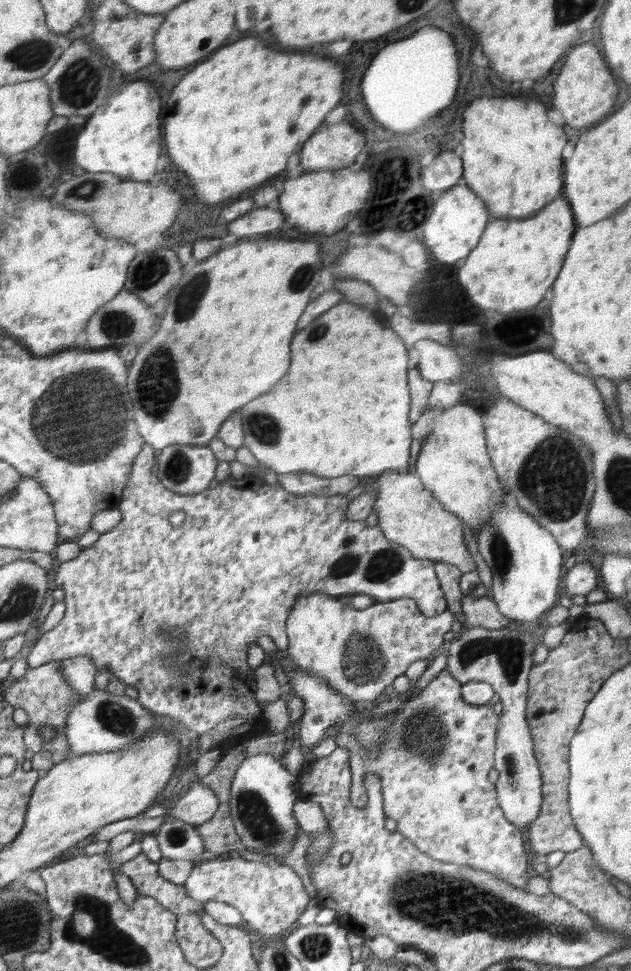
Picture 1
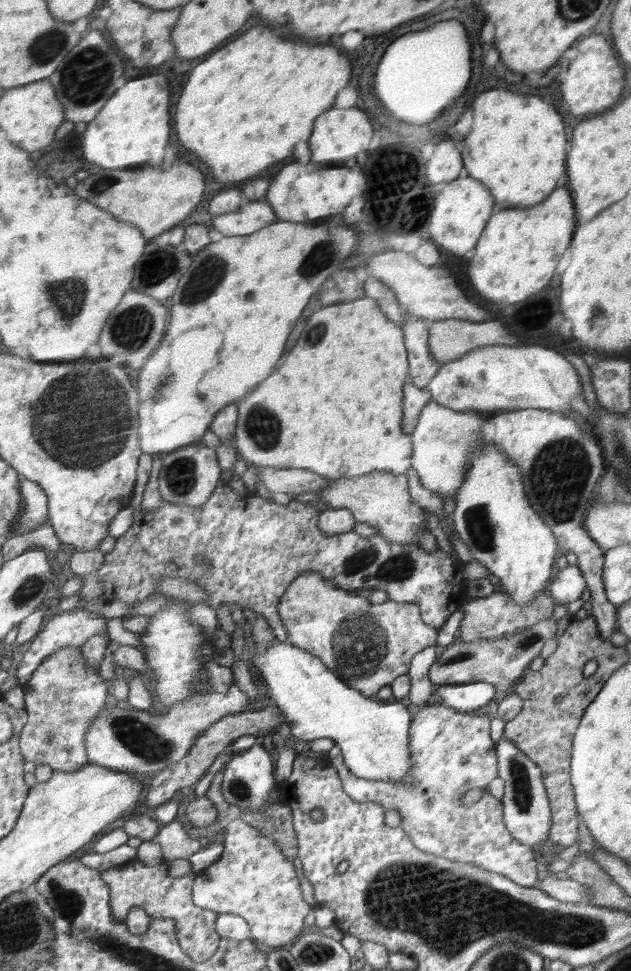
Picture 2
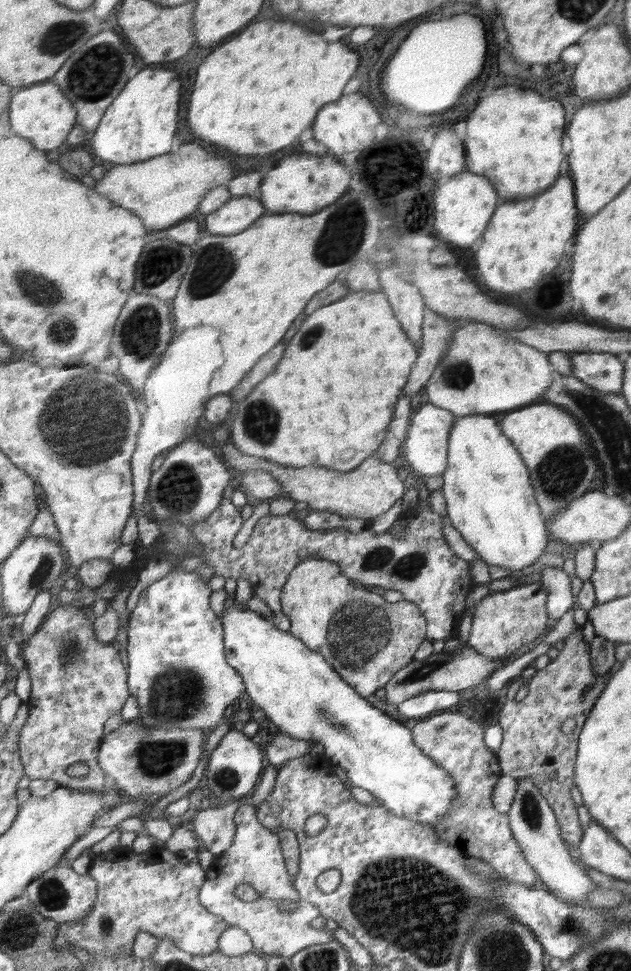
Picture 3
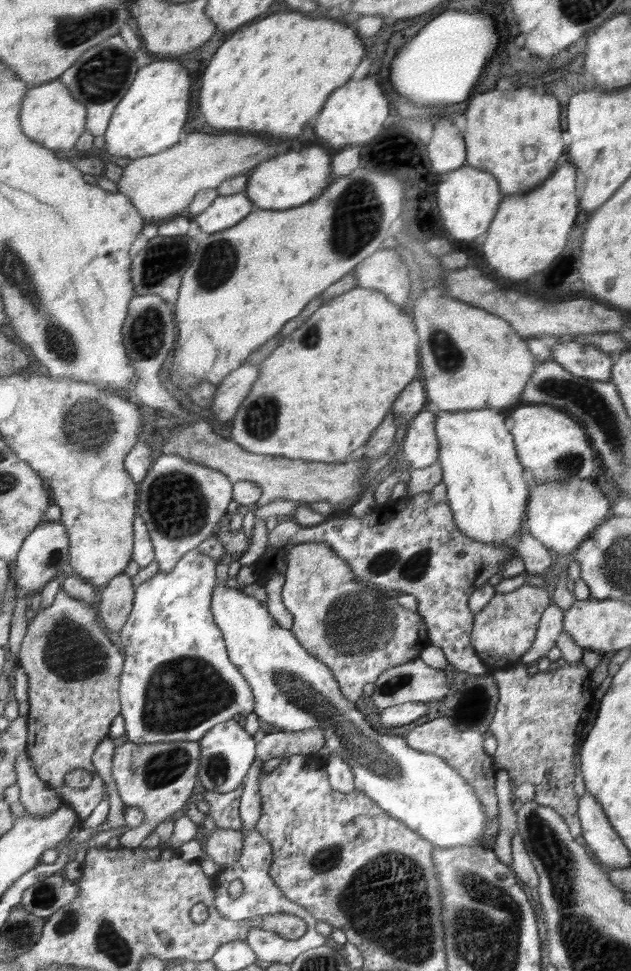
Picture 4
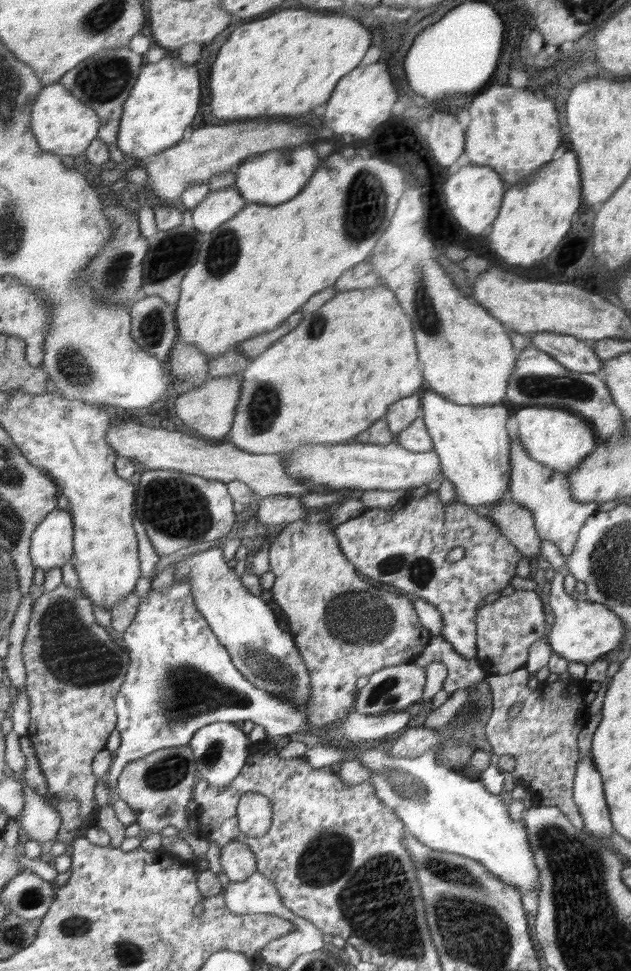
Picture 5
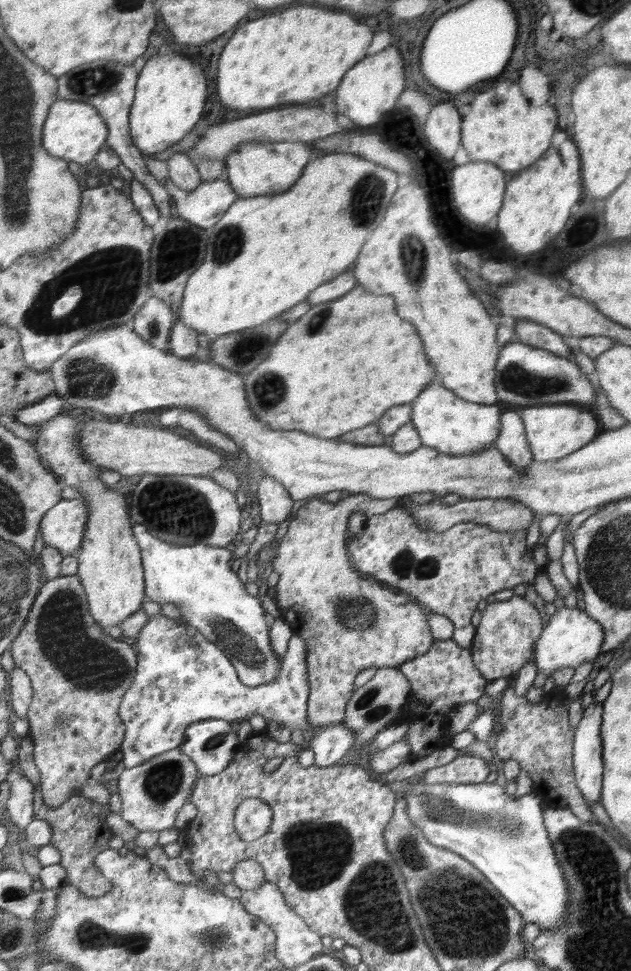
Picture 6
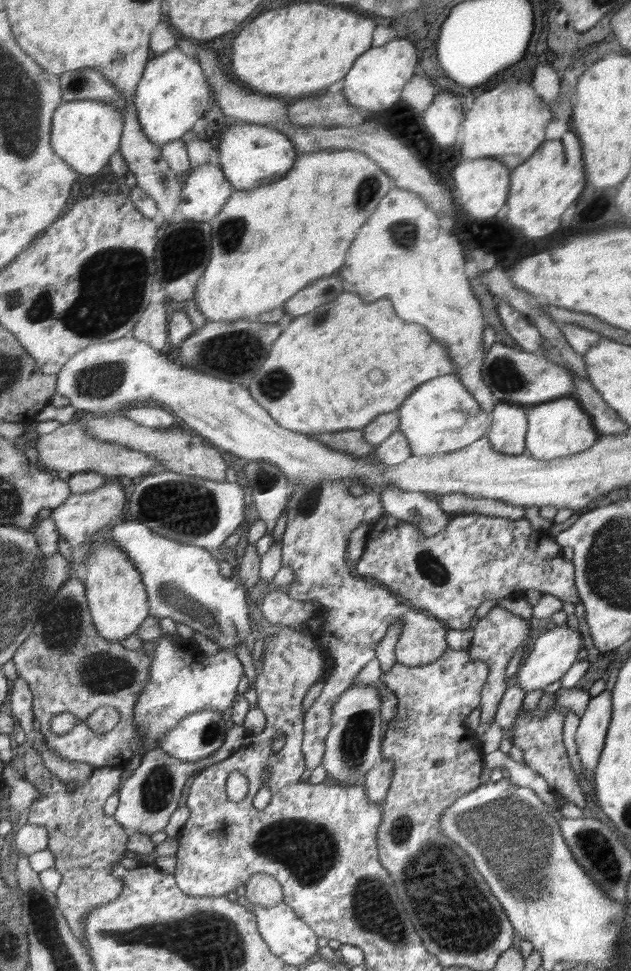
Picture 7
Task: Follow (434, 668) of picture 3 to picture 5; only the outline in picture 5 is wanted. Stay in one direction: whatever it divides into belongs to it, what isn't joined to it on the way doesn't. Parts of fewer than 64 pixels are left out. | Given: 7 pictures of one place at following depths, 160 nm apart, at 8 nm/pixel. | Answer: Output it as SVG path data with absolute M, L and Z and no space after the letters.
M412 662L402 663L398 666L386 667L381 671L369 676L368 683L362 688L358 699L355 713L362 715L386 715L408 710L412 702L416 702L422 696L426 682L424 670Z

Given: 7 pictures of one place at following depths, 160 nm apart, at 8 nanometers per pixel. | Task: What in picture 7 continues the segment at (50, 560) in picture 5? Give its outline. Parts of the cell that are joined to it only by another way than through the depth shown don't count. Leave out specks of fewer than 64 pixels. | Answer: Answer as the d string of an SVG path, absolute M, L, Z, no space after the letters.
M119 478L109 479L100 488L87 493L71 494L60 507L54 508L51 517L55 520L55 525L59 536L66 539L73 548L90 542L94 535L111 526L116 520L114 516L126 512L126 496L124 487Z

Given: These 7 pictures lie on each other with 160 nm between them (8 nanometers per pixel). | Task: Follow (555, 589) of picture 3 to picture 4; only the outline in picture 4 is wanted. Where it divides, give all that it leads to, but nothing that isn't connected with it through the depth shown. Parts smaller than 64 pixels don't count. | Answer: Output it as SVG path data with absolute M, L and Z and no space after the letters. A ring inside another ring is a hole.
M524 528L517 542L517 554L523 560L525 571L529 574L544 574L552 566L550 549L536 540L528 528ZM554 604L550 605L547 611L542 615L536 642L526 651L526 654L520 658L520 662L522 662L525 667L536 664L541 658L546 657L554 646L558 646L557 640L563 634L564 613L564 609L560 609Z

